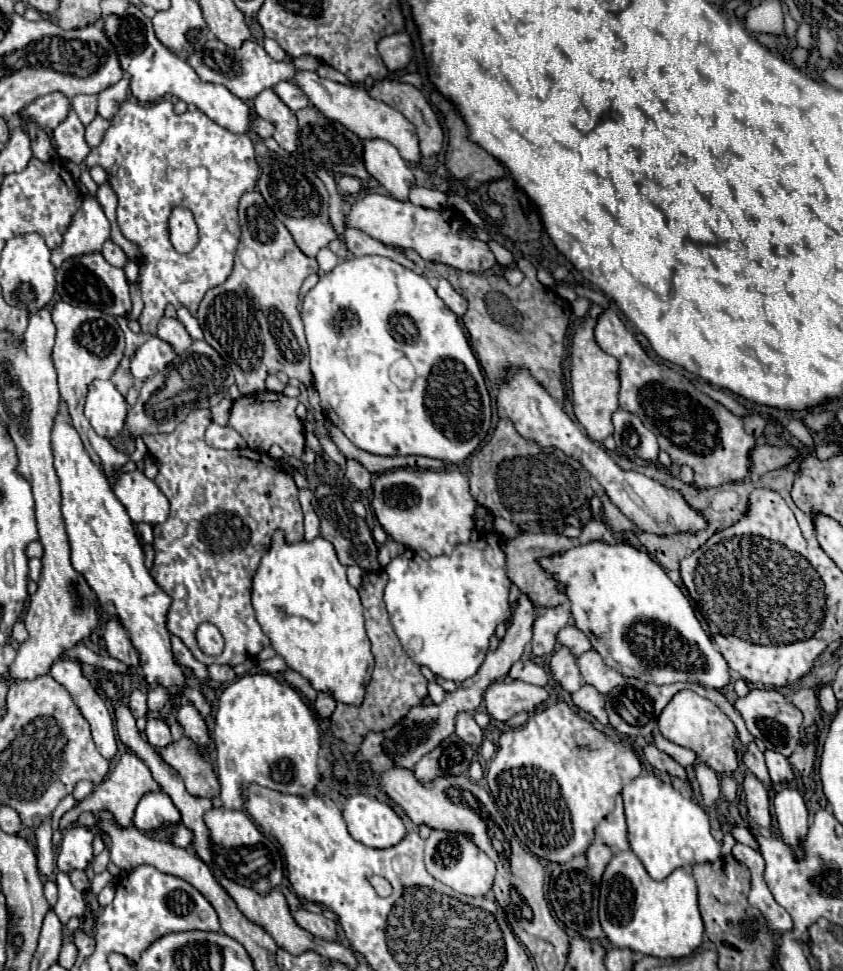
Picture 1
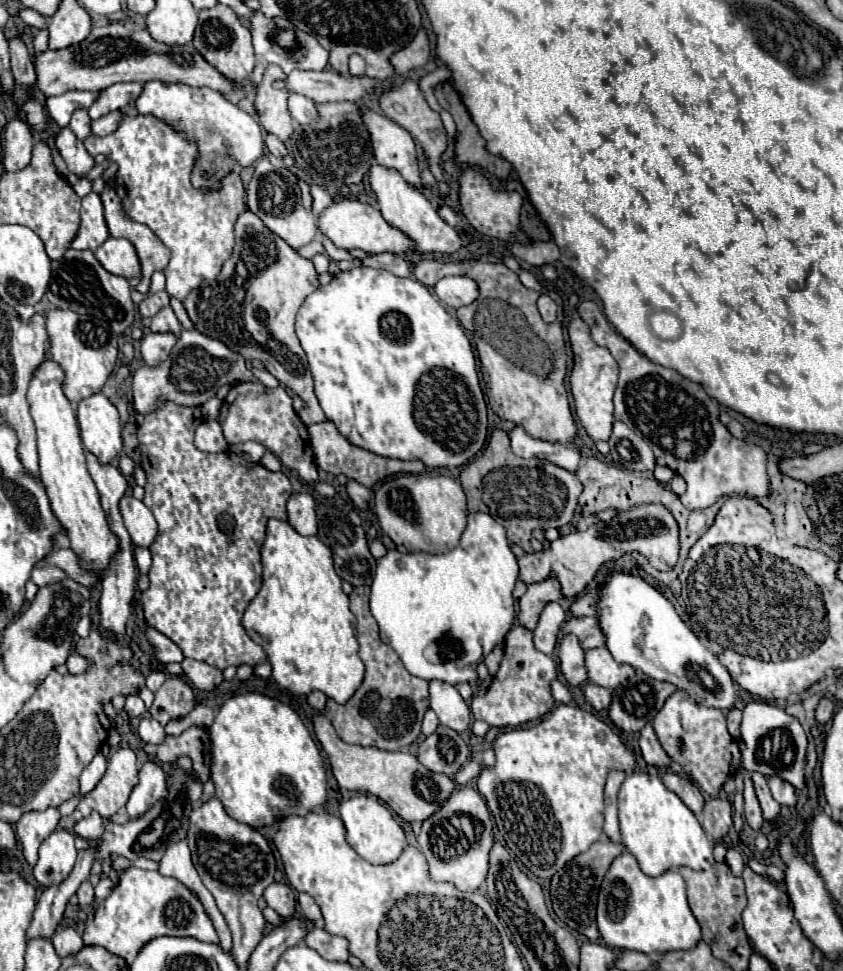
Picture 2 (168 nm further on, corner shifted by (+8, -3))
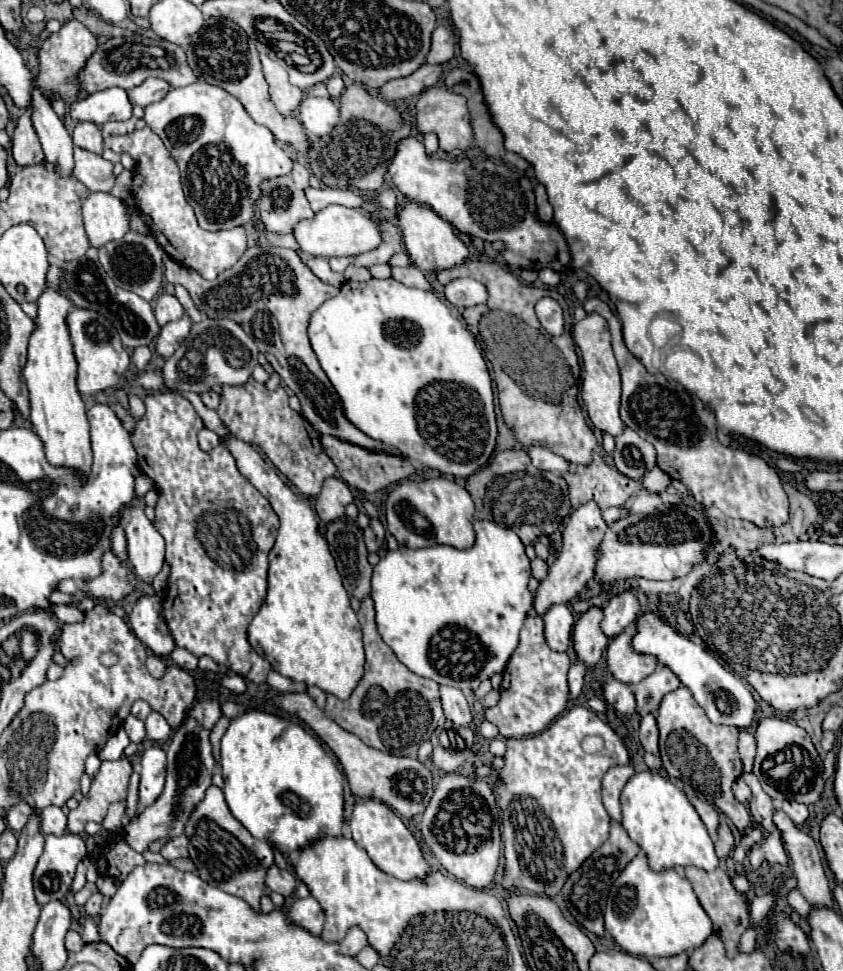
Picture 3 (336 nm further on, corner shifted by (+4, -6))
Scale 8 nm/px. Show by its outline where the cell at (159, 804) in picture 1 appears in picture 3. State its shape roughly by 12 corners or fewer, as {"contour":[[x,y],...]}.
{"contour":[[165,750],[141,756],[139,804],[151,806],[165,784]]}

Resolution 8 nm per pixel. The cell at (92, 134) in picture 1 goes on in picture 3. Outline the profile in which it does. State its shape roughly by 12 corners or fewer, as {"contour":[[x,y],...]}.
{"contour":[[135,118],[103,124],[103,136],[129,134]]}

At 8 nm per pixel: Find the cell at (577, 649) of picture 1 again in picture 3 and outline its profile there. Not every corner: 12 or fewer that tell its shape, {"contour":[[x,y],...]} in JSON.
{"contour":[[631,590],[609,598],[603,632],[613,638],[633,626],[639,600]]}

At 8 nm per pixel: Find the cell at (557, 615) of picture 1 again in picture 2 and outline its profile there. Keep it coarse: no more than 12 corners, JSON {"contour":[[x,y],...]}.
{"contour":[[547,603],[537,629],[535,649],[551,655],[557,645],[565,611],[559,603]]}

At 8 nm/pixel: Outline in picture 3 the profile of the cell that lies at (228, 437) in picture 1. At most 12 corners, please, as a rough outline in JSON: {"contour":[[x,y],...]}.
{"contour":[[213,430],[199,432],[199,446],[205,452],[219,446],[219,436]]}

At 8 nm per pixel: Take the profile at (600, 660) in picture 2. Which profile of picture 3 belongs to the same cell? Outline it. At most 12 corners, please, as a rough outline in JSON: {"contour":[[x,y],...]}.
{"contour":[[635,628],[607,646],[607,670],[635,686],[657,668],[657,658],[633,650]]}

